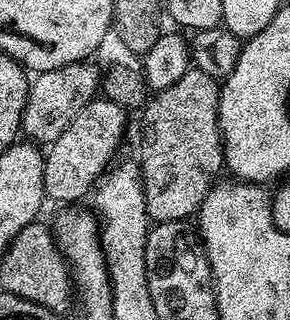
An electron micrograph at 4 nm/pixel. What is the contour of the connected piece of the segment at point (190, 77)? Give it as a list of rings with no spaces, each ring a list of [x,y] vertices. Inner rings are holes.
[[[189,69],[179,77],[169,88],[155,92],[149,98],[148,102],[142,108],[144,114],[144,124],[140,127],[140,159],[138,158],[138,166],[140,168],[140,180],[144,186],[144,200],[146,201],[146,213],[149,220],[153,224],[165,223],[166,221],[178,221],[179,219],[188,221],[199,212],[202,201],[208,192],[212,190],[217,182],[219,171],[225,170],[224,165],[224,139],[220,136],[220,89],[221,84],[214,77],[210,77],[210,73],[202,73],[195,69]]]

